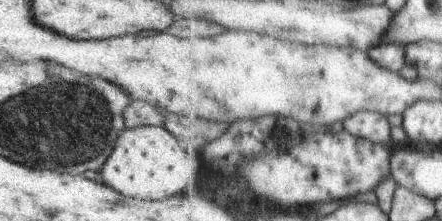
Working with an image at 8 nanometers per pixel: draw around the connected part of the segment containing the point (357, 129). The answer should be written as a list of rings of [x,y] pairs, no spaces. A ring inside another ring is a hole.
[[[358,112],[350,118],[346,118],[344,122],[346,130],[352,132],[354,136],[362,136],[364,140],[370,138],[378,144],[384,146],[392,144],[390,138],[390,122],[387,116],[380,114],[380,112]]]

